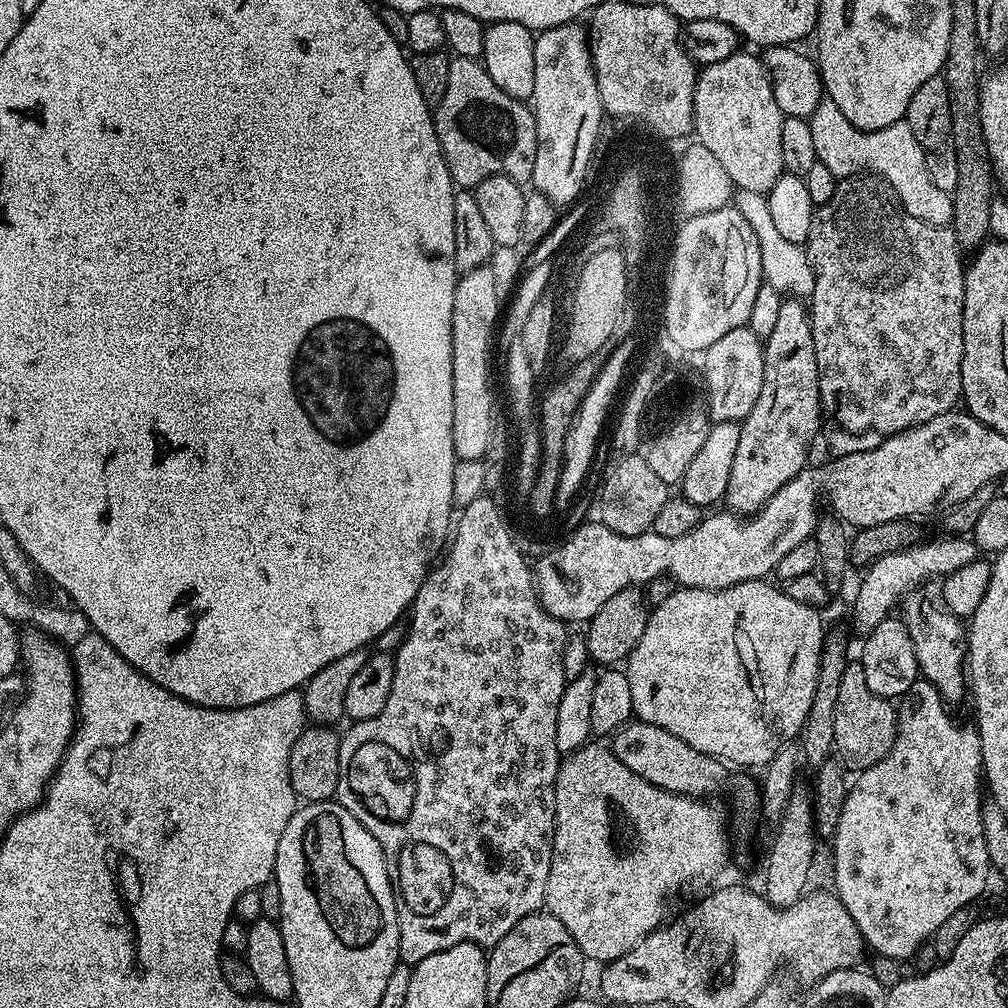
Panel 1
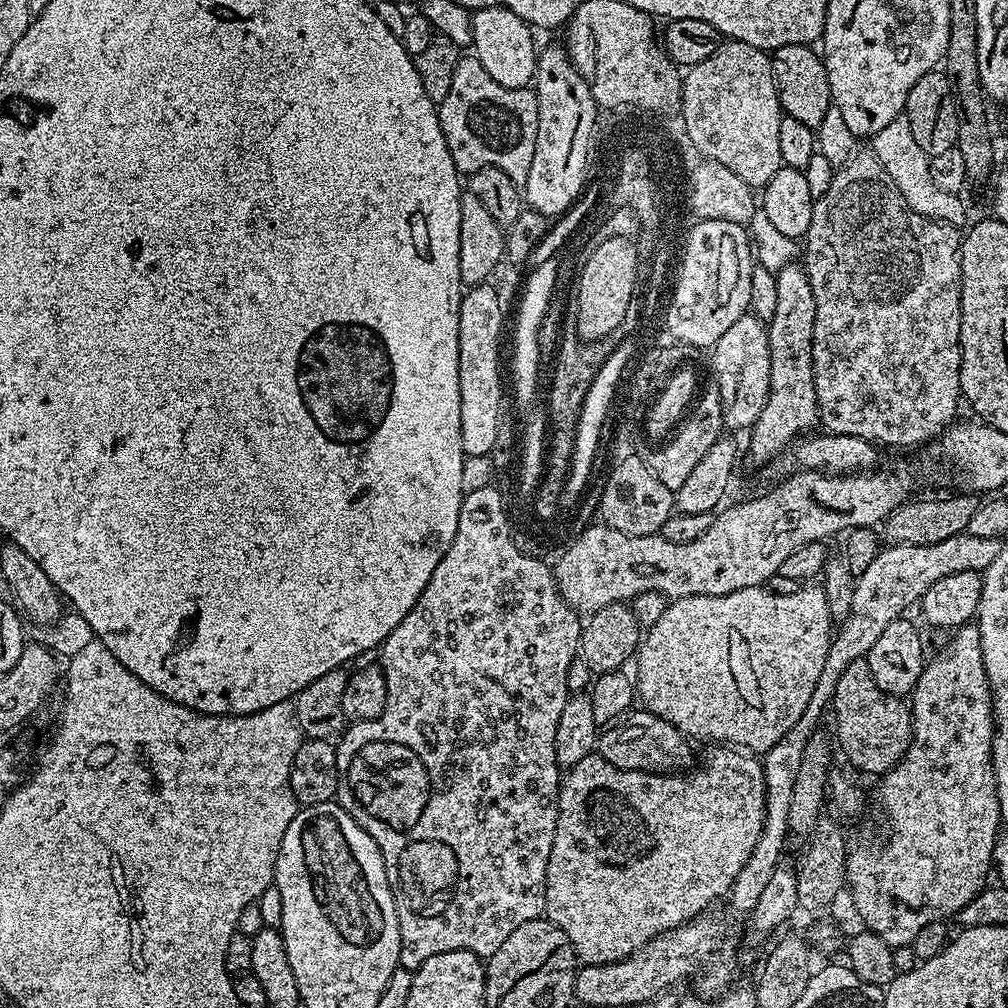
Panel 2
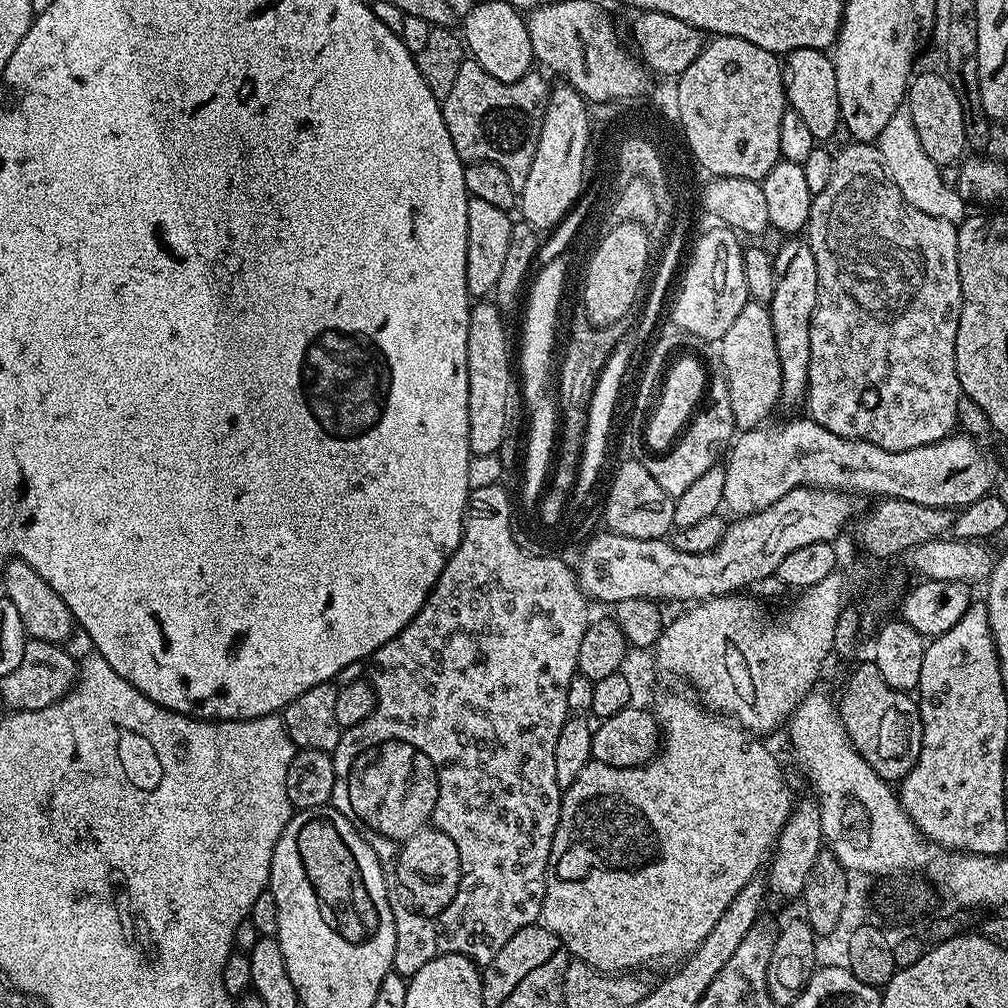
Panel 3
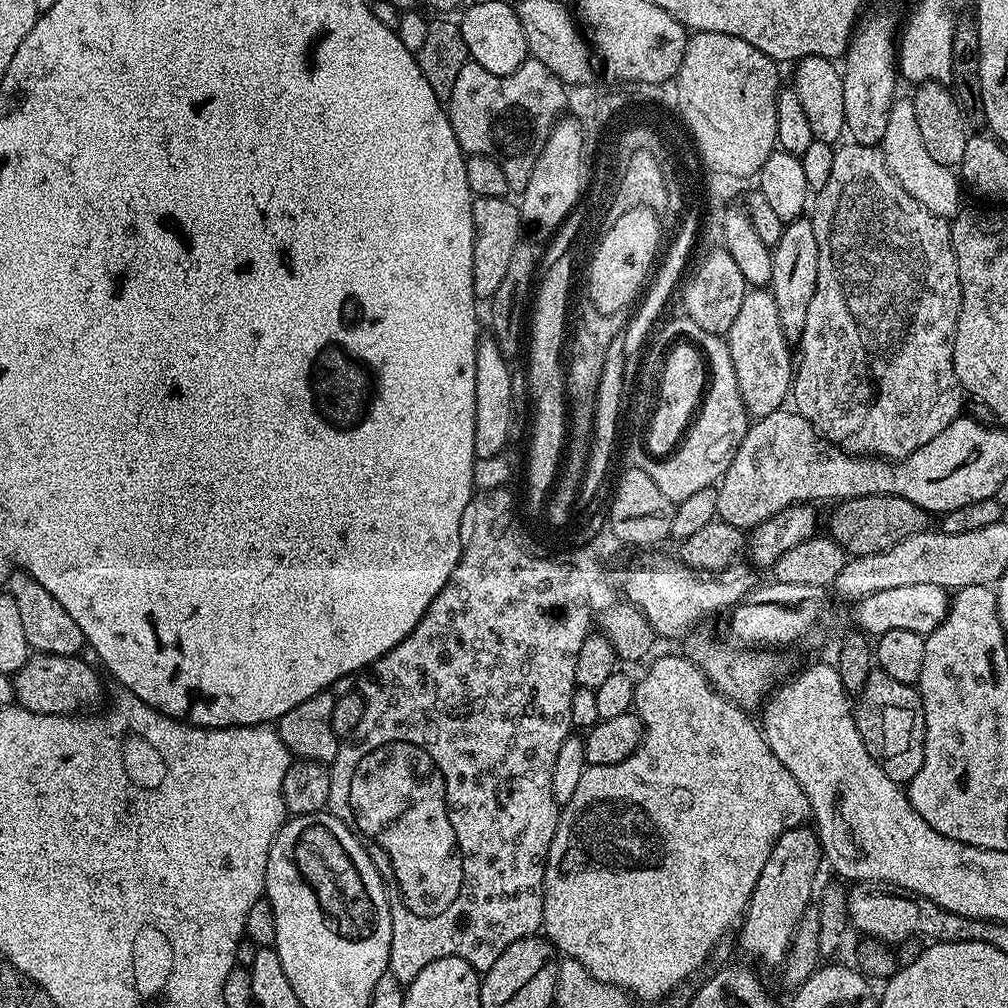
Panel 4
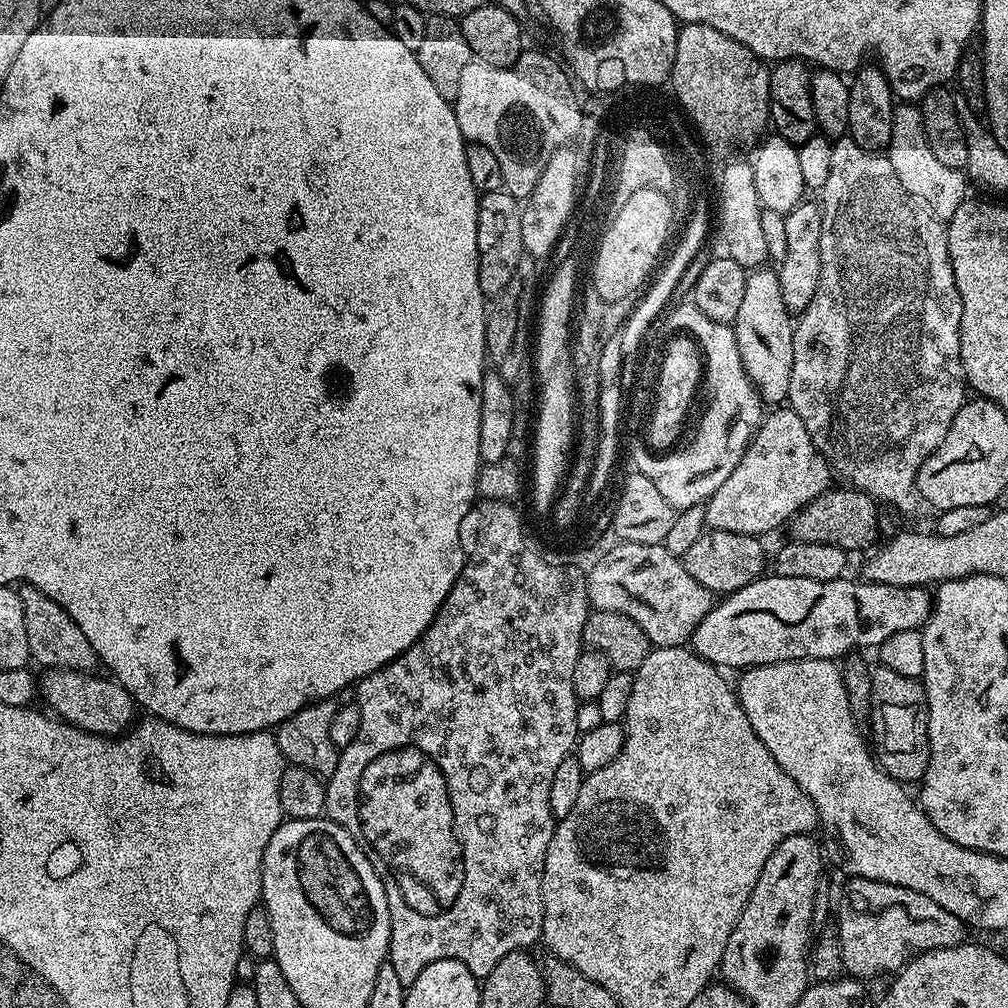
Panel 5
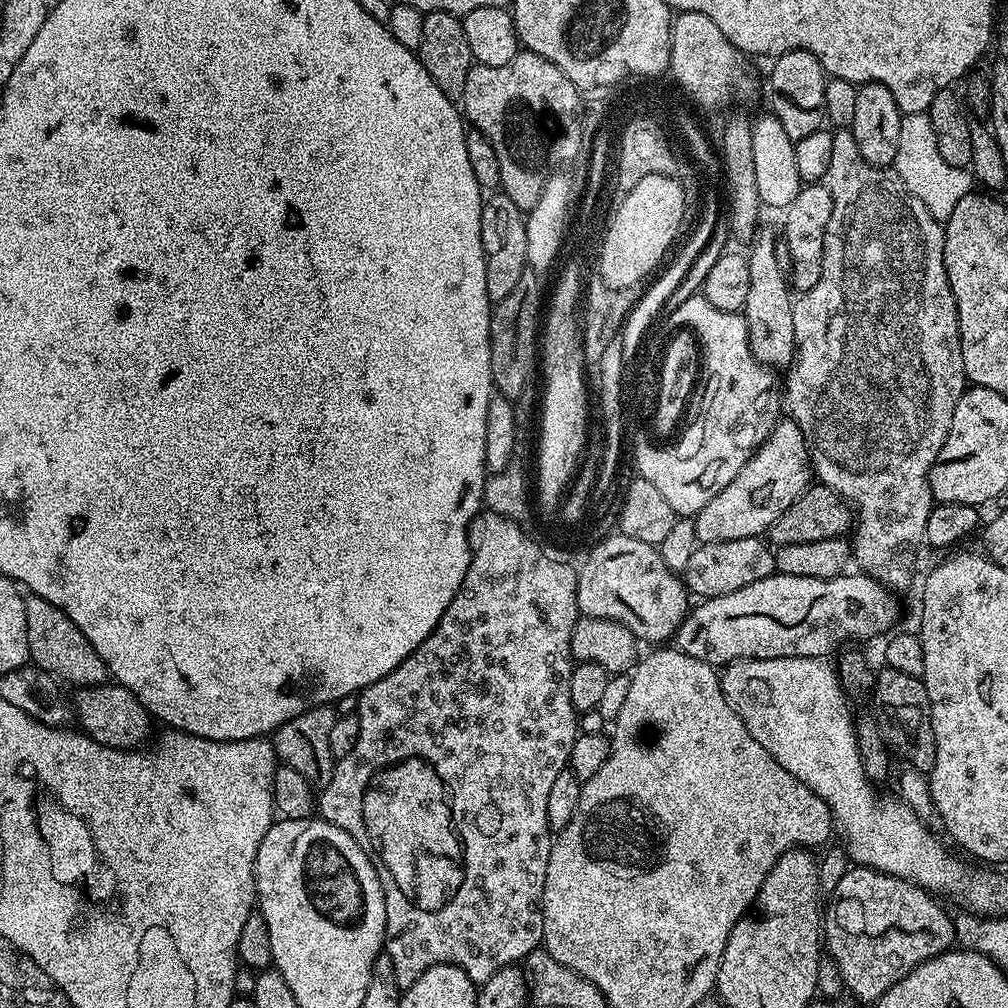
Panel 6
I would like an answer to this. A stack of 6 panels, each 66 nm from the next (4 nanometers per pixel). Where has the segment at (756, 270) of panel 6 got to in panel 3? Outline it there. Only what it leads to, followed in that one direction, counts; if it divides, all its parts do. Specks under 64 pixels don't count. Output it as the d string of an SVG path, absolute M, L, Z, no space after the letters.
M750 302L742 306L738 318L734 318L730 330L722 334L718 341L720 364L728 389L730 390L730 410L734 410L737 429L758 428L780 399L780 367L778 350L774 346L774 326L770 322L768 305Z

